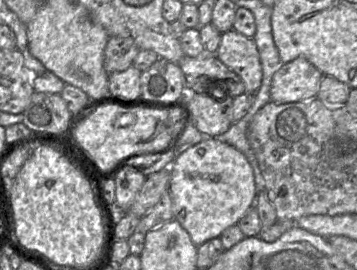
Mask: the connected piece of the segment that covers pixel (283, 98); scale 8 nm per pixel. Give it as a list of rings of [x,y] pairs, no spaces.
[[[306,58],[284,63],[273,75],[270,96],[278,104],[317,98],[323,74]]]

